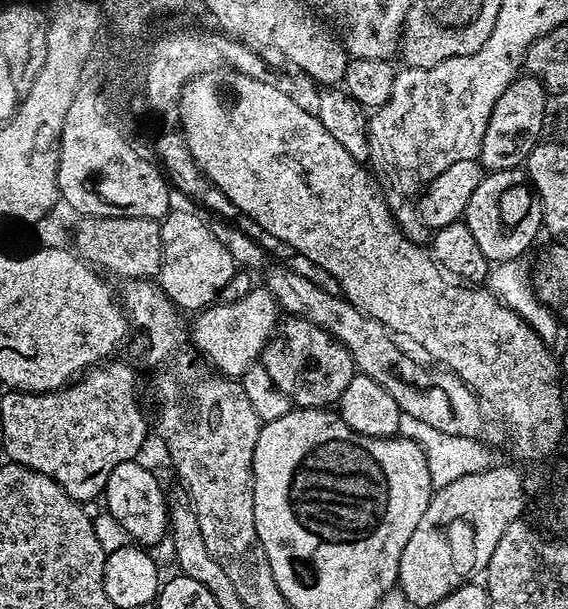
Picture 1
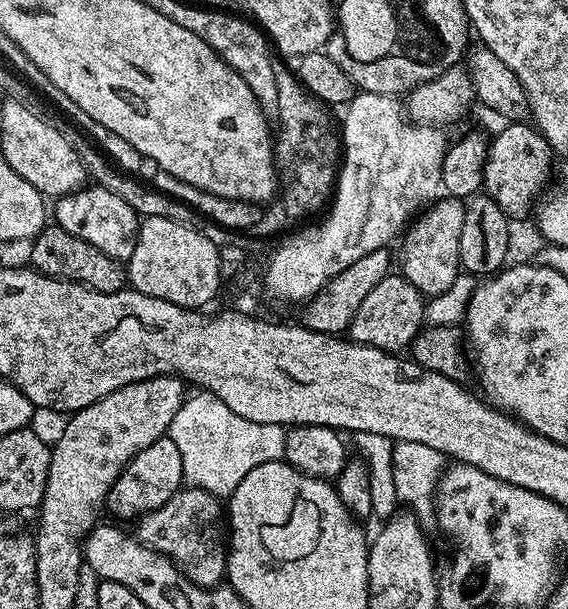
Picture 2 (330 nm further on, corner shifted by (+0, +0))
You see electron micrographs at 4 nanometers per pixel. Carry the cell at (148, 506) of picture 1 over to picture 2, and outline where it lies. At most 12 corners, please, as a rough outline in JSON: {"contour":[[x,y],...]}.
{"contour":[[165,438],[118,474],[106,508],[135,521],[183,484],[182,454]]}

